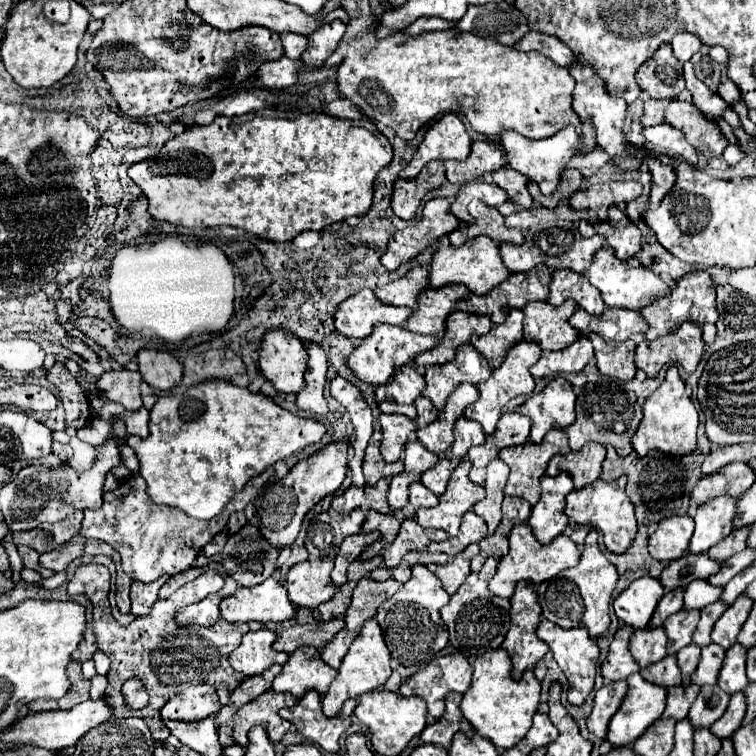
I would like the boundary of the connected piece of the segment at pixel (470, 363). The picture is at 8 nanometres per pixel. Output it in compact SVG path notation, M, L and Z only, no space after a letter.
M460 346L454 362L446 366L426 366L426 390L422 392L432 404L442 410L446 406L448 396L464 382L478 386L490 378L492 368L488 362L478 354L474 346Z

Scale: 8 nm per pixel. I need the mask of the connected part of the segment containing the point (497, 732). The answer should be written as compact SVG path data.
M502 648L478 656L472 668L472 686L464 692L460 710L464 718L474 726L476 734L492 740L496 748L508 750L510 746L516 746L532 726L532 716L536 714L540 704L540 682L536 680L532 670L526 670L522 680L514 680L510 676L512 660Z

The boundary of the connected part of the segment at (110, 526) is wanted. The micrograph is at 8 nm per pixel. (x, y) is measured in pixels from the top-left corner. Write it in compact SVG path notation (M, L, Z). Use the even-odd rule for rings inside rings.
M268 472L258 474L244 486L244 490L234 494L234 498L222 510L222 514L214 516L208 522L198 522L188 518L180 510L154 504L146 492L144 478L136 474L130 476L126 482L122 482L116 492L106 492L102 508L84 512L80 534L110 544L120 554L122 570L132 580L152 582L164 574L174 576L194 566L194 560L202 552L204 544L208 544L210 538L214 538L214 534L218 534L226 526L226 518L234 510L244 510L244 506L256 496L256 488L260 484L266 484L268 478L270 478Z

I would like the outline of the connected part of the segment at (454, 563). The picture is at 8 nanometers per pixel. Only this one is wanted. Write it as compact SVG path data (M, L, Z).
M470 544L462 554L454 556L448 564L440 566L440 564L430 564L428 570L442 582L442 588L448 594L454 594L458 590L458 586L466 580L466 576L470 574L470 560L472 556L478 554L478 544Z

